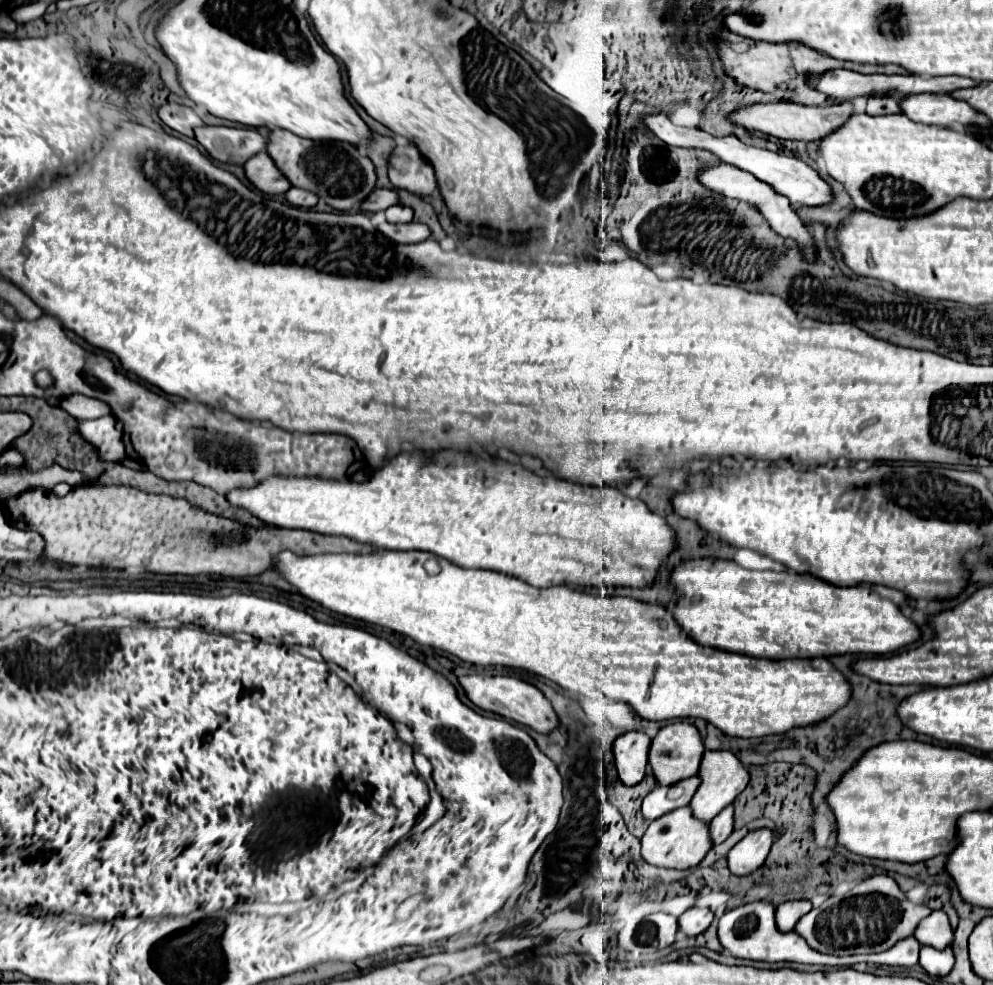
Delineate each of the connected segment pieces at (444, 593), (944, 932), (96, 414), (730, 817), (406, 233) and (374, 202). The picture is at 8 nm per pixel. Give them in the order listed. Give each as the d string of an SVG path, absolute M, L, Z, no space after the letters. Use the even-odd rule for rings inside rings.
M376 550L374 554L322 556L296 556L292 552L282 552L274 560L274 570L294 584L306 598L332 612L396 630L424 646L440 648L476 666L508 666L528 670L580 696L588 696L590 690L598 690L612 700L630 704L644 720L702 718L726 736L762 738L770 734L784 734L792 728L814 726L830 718L836 710L840 710L840 706L844 708L852 698L850 682L830 660L824 658L772 662L700 646L688 638L666 608L656 604L622 596L592 596L572 586L534 588L500 572L460 568L446 558L438 558L442 572L430 576L424 568L424 562L430 558L434 558L434 554L416 550Z
M934 910L930 916L926 916L914 930L914 938L920 944L934 946L938 950L946 948L952 944L954 934L948 924L948 916L942 910Z
M70 394L64 400L60 400L60 408L64 408L72 418L80 420L94 420L110 414L108 406L95 398L88 398L84 394Z
M730 804L728 808L724 808L724 810L710 822L710 826L712 826L712 842L714 842L714 844L724 842L724 840L732 834L732 830L734 830L734 806Z
M384 222L378 226L378 230L386 238L390 238L392 242L398 242L398 244L416 244L416 242L424 242L430 236L428 226L418 224L418 222L410 222L410 224Z
M374 188L372 194L360 204L362 212L382 212L390 206L398 204L398 194L396 190L386 190L386 188Z

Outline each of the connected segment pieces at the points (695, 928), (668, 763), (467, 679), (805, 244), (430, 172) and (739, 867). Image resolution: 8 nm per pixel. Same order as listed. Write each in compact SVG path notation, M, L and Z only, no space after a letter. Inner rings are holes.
M692 906L690 910L686 910L678 918L678 924L680 924L680 930L686 936L698 936L698 934L702 934L712 924L712 918L714 918L714 914L708 908Z
M674 722L674 724L662 726L650 744L650 764L652 764L656 780L662 786L672 786L684 778L698 774L702 754L704 754L702 738L700 738L696 726L686 724L686 722Z
M470 674L470 676L462 676L460 684L466 690L466 696L470 698L470 702L476 704L478 708L482 708L486 712L500 714L502 718L514 720L518 724L524 724L524 726L528 726L540 734L550 734L560 724L558 716L556 716L554 708L550 706L550 702L546 700L546 696L536 686L532 686L520 678Z
M720 162L718 166L712 166L712 168L702 168L698 178L700 178L700 182L702 182L704 186L708 186L708 188L712 188L712 190L720 190L720 194L724 194L724 196L728 196L728 198L738 198L738 200L744 200L744 202L752 202L752 204L760 210L760 214L764 214L764 218L772 224L772 230L776 230L776 232L778 232L780 236L784 236L784 238L794 238L794 240L798 240L798 244L800 244L800 248L802 248L806 260L814 262L816 250L814 250L814 246L812 246L812 238L810 238L808 228L806 228L804 222L800 220L800 216L790 208L790 202L788 202L784 196L776 194L776 192L772 190L772 186L768 186L766 182L760 182L758 178L752 178L752 174L748 174L748 172L744 172L744 170L736 170L736 166L728 166L728 164L724 164L724 162Z
M414 144L398 146L392 152L388 174L394 188L408 190L416 196L432 196L436 192L434 168L420 156Z
M760 828L744 836L730 852L728 852L728 868L734 876L748 876L758 870L774 842L774 834L768 828Z

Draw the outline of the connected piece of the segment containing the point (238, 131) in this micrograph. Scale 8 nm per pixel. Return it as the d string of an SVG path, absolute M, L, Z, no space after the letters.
M200 126L194 130L194 136L206 148L210 158L234 166L242 166L250 156L266 146L264 136L246 128Z

